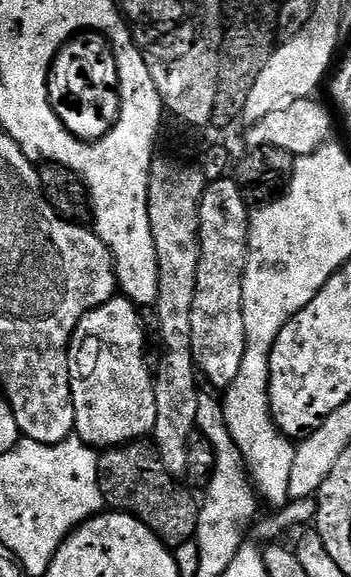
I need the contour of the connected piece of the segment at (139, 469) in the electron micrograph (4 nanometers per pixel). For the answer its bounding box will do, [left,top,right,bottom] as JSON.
[99,442,200,549]

